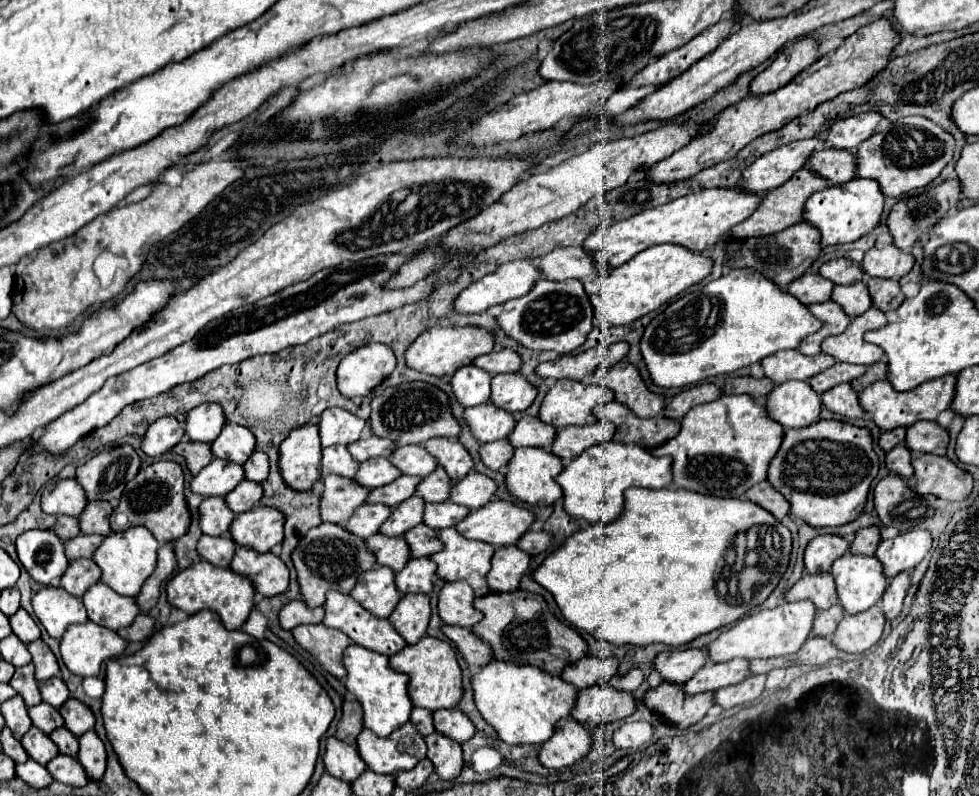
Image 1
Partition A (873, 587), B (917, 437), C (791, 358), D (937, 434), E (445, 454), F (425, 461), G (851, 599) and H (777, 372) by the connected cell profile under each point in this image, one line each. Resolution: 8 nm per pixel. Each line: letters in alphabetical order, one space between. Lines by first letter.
A G
B D
C H
E
F

